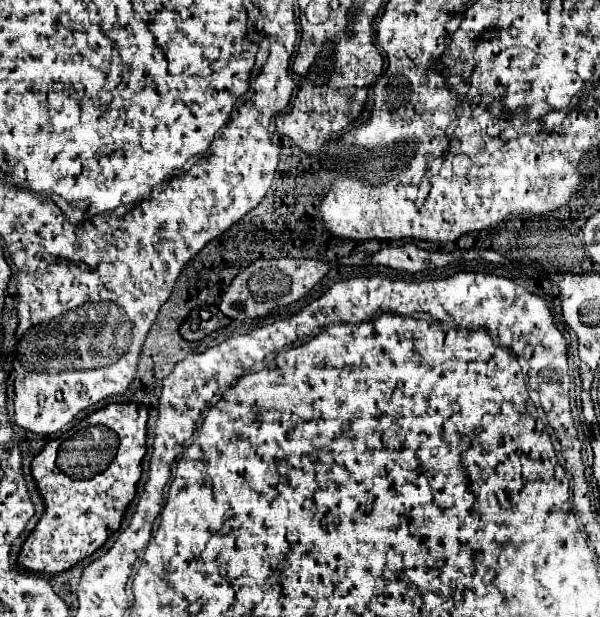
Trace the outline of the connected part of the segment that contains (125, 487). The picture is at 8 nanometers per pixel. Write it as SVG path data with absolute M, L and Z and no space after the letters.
M109 404L85 420L95 424L109 424L117 436L121 436L121 448L113 456L113 464L105 472L97 472L93 480L69 480L61 468L57 468L57 448L61 448L61 438L47 442L47 446L33 458L33 478L45 500L45 514L37 528L29 534L27 542L19 554L19 566L41 574L59 574L73 568L83 558L91 556L101 548L107 538L119 530L123 514L137 492L137 482L141 478L141 460L145 456L145 436L147 436L149 408L145 404Z

